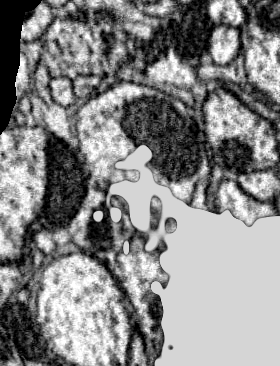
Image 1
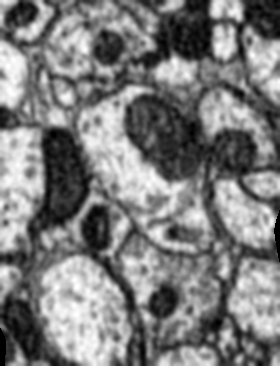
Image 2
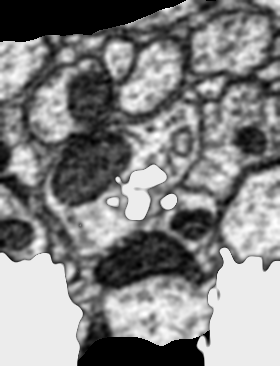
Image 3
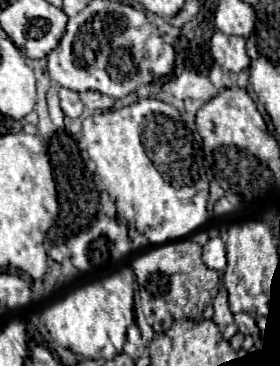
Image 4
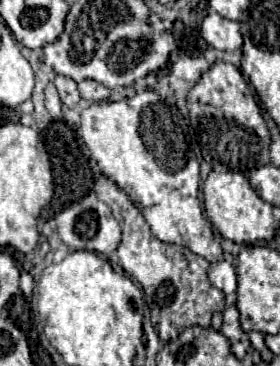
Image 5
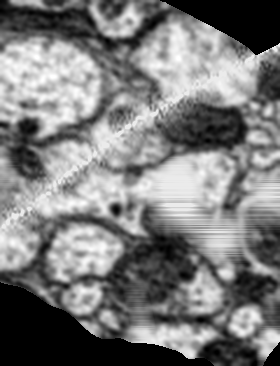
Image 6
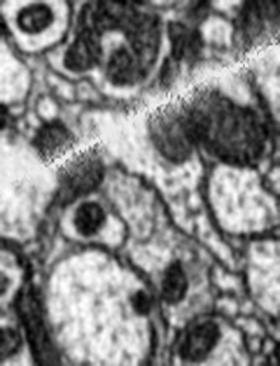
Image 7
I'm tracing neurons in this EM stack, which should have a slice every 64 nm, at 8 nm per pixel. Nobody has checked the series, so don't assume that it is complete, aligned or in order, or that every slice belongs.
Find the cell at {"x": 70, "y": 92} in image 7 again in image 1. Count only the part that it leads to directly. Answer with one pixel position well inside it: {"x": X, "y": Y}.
{"x": 62, "y": 93}

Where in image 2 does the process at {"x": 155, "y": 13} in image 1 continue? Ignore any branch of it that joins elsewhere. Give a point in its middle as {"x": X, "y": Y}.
{"x": 174, "y": 2}

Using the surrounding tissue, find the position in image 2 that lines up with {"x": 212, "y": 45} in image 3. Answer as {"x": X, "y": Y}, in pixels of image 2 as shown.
{"x": 263, "y": 278}

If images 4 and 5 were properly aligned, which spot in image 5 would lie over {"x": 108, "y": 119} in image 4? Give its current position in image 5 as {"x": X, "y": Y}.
{"x": 104, "y": 110}

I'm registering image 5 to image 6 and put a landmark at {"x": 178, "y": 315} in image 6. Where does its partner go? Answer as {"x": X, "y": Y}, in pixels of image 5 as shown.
{"x": 247, "y": 92}

